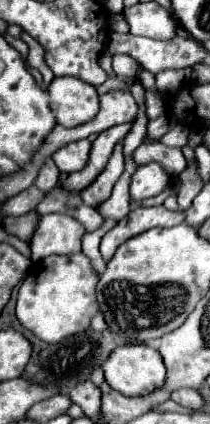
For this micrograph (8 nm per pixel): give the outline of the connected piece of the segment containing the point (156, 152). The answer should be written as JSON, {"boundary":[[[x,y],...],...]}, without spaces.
{"boundary":[[[143,142],[133,152],[133,162],[137,166],[149,164],[149,162],[159,162],[171,176],[179,176],[183,172],[183,168],[187,166],[187,160],[185,160],[181,148],[165,146],[161,142],[157,142],[157,144],[145,144]]]}

